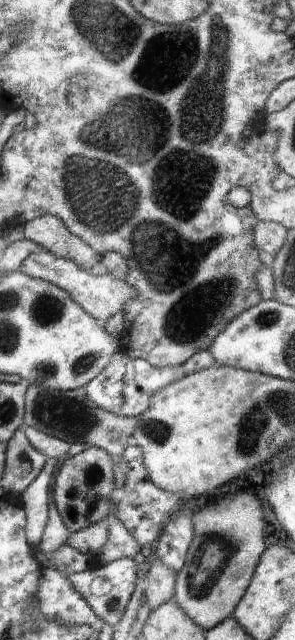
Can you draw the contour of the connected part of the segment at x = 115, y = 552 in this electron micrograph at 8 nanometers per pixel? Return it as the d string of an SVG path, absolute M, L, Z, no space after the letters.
M112 510L107 520L110 522L107 542L93 556L97 556L103 565L123 557L133 559L139 552L139 543L125 528L124 523L115 516L115 510Z

